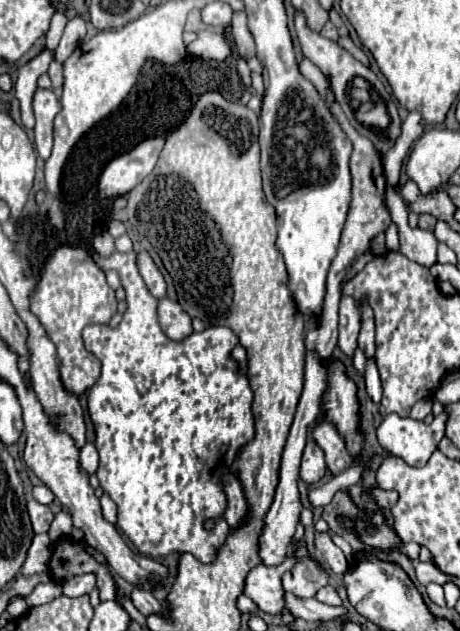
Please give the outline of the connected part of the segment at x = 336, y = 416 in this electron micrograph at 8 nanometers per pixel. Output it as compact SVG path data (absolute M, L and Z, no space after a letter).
M328 362L328 390L322 398L322 410L326 412L326 420L334 422L338 432L344 436L346 446L350 450L350 454L356 458L358 450L362 448L362 436L358 434L358 402L356 402L356 386L352 380L346 378L344 374L344 366L340 362Z

